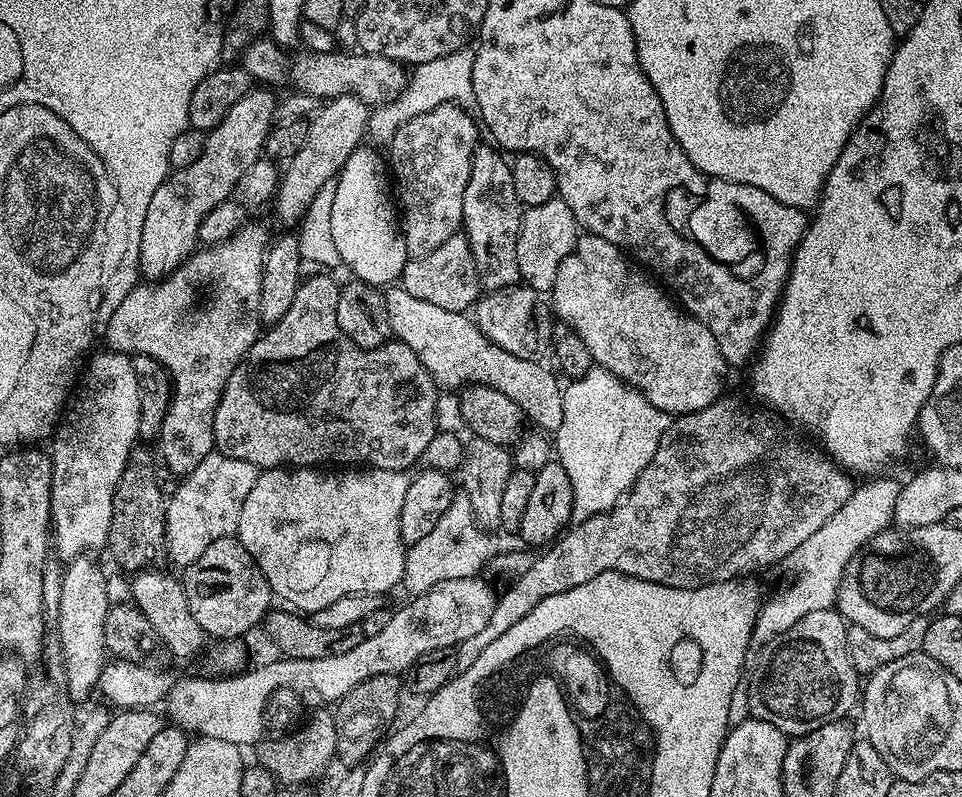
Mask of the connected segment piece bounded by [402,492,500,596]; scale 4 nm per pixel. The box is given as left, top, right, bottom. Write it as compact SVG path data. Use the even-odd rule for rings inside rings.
M463 492L457 493L446 510L442 514L442 518L429 534L421 541L411 544L405 551L404 558L404 578L402 581L403 587L407 587L412 593L417 596L424 593L428 589L432 589L438 582L450 581L454 578L477 577L480 570L487 567L491 559L499 553L500 548L497 548L495 542L486 537L483 529L480 528L478 522L473 518L473 512L470 510L470 500L466 498Z

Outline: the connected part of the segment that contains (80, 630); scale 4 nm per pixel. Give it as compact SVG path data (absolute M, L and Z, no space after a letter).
M91 555L76 556L67 561L63 569L62 602L58 618L54 621L58 627L58 639L62 646L62 658L66 666L66 686L73 702L81 702L91 692L97 691L100 675L106 663L106 614L110 607L106 586L108 576L100 569Z

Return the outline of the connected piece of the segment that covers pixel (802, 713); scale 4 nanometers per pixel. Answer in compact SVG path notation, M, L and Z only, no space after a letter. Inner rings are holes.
M830 607L828 609L815 610L813 613L806 614L804 618L800 618L798 622L794 623L794 626L782 633L779 639L768 644L767 647L761 651L764 653L760 656L760 665L757 666L756 673L752 676L752 681L747 681L746 684L749 696L749 713L757 720L770 722L770 726L778 726L778 730L782 730L784 735L789 738L805 736L814 730L818 730L822 726L826 726L830 722L845 719L845 717L849 715L847 712L850 711L855 704L857 707L858 701L862 696L862 684L861 681L856 681L856 679L858 679L858 673L855 666L852 665L852 659L848 653L848 630L849 625L846 623L844 617L840 615L835 607Z

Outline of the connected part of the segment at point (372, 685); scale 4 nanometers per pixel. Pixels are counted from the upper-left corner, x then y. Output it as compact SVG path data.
M378 674L374 678L366 678L366 682L358 682L358 686L350 690L350 694L338 701L334 715L338 734L336 754L339 763L344 763L344 766L363 765L363 760L378 748L382 737L389 731L388 723L395 718L396 711L400 708L400 688L402 692L402 680L399 675Z

